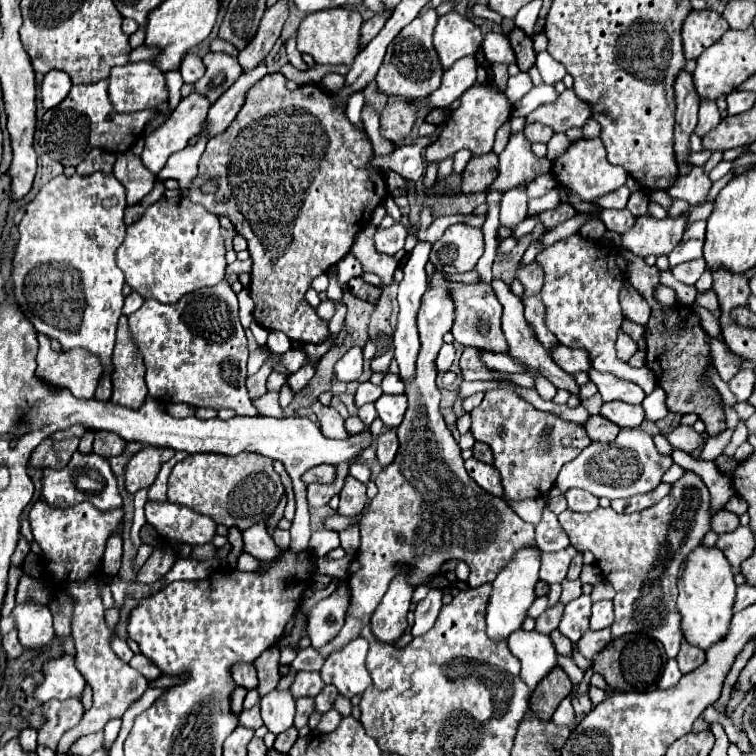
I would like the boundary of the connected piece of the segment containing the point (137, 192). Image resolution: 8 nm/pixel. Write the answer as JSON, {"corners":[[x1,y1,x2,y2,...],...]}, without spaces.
{"corners":[[132,151,118,155,114,165,114,177,118,177,120,183,126,187,128,205,140,203,156,183,156,175,146,171,146,167,142,167,140,157]]}

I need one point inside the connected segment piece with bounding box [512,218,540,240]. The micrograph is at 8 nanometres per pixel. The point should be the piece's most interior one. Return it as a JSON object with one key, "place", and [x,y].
{"place":[524,228]}

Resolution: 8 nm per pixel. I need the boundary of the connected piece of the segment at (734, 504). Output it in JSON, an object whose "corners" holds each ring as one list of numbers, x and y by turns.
{"corners":[[732,495,732,497,730,497,730,501,724,505,724,509,732,511,732,513,736,513,736,515,742,515,742,513,746,513,748,503,746,503,740,495]]}

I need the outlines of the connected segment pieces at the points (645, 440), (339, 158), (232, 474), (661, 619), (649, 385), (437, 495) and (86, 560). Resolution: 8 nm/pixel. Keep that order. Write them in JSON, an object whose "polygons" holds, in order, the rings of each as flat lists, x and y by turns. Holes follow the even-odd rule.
{"polygons":[[[622,429,618,433,618,441,612,443,590,443,582,453,566,463,556,479,556,487,560,493,568,491,570,485,580,485,580,489,596,495,596,497,608,497,608,499,618,499,618,497,634,497,640,493,652,491,666,467,670,467,672,459,666,455,660,455,654,447,654,441,648,433,640,429],[566,483,566,485,564,485]],[[282,73,264,75,254,83,230,127,208,141,198,165,198,175,188,187,188,197,204,205,210,213,228,217,236,231,248,241,254,263,250,285,250,297,254,301,252,315,264,329,282,331,290,341,298,343,322,343,330,339,328,321,316,315,306,303,304,293,314,277,326,273,350,251,356,235,370,225,374,207,386,199,388,187,384,173,370,165,372,159,374,149,370,137,364,129,348,121,346,105,336,105,334,95,324,91,318,83,306,83,288,91],[212,177,220,189,214,195,206,195,200,185]],[[242,451,234,457,220,455,220,453,192,453,184,461,178,461,168,477,170,503,186,505,196,513,212,517,216,523,222,523,226,527,238,527,242,531,258,523,266,513,274,511,276,505,280,503,282,493,284,493,284,487,282,487,280,475,274,471,274,459,258,453,248,453,248,451]],[[684,471,678,483,672,483,666,499,650,509,630,515,616,513,612,507,598,507,592,513,576,513,566,509,558,515,558,521,570,537,570,543,578,547,578,551,592,551,604,579,616,589,616,619,610,625,614,639,628,633,644,633,660,641,670,659,678,655,682,641,682,615,678,615,678,607,674,603,678,597,678,569,690,549,694,549,710,531,708,507,710,495,704,481,700,475],[670,527,672,541,668,543],[660,563,660,573,652,573]],[[580,235,560,239,554,245,546,247,536,257,536,261,544,267,546,273,546,281,540,293,542,303,546,307,544,323,548,331,552,331,562,345,588,349,594,369,612,373,618,379,634,381,648,395,656,387,654,371,650,371,650,367,644,365,640,373,640,369,634,369,628,363,620,363,616,357,614,345,624,319,620,291,626,279,616,262,618,253,618,250,616,252,610,247,600,249,600,243,588,241]],[[440,287,428,289,422,296,420,315,418,315,418,333,420,333,420,353,416,359,416,375,406,383,406,395,408,395,408,411,404,415,402,425,398,427,398,441,400,449,392,465,384,467,382,473,376,477,378,495,370,501,370,507,366,515,360,519,360,533,362,543,358,551,358,561,362,569,348,579,350,585,350,611,346,613,346,623,340,631,340,635,330,643,330,647,322,647,320,653,326,657,330,651,344,647,350,637,358,637,358,631,362,629,362,623,368,623,374,609,382,601,388,583,398,573,398,563,410,565,414,571,406,571,406,577,410,585,428,583,430,575,436,575,440,571,440,565,450,559,460,559,470,565,470,587,480,587,484,583,492,583,496,575,512,561,516,551,524,547,536,547,534,539,534,525,522,521,510,505,506,505,500,497,494,497,486,493,466,471,464,459,460,455,460,447,454,441,450,429,446,427,442,415,440,415,440,389,436,387,436,357,440,347,444,345,442,337,450,331,454,323,454,303,446,289]],[[36,501,32,505,28,517,30,517,34,541,44,551,44,561,49,576,55,580,68,581,62,586,55,586,54,590,66,589,76,599,76,609,72,615,72,639,76,643,76,667,84,675,84,679,92,685,92,691,94,691,94,705,84,713,82,723,74,731,68,731,62,737,60,753,68,753,68,749,80,735,100,731,108,719,122,717,124,711,128,709,128,705,134,703,148,689,148,679,142,677,138,671,134,671,128,663,118,659,116,653,110,649,110,639,114,637,114,629,106,627,104,607,102,607,102,599,100,599,100,593,96,587,98,579,92,579,92,577,98,577,106,539,118,529,118,525,124,517,124,511,118,509,118,511,100,513,90,503,80,503,80,505,68,507,68,509,54,509,54,507,48,507,48,503,44,503,44,501]]]}

